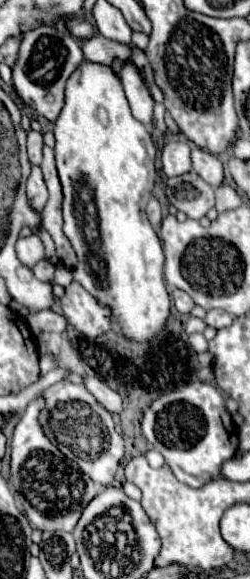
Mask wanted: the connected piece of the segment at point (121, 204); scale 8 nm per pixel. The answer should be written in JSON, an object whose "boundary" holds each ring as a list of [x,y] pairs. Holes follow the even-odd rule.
{"boundary":[[[84,60],[68,78],[66,104],[54,124],[56,168],[64,190],[64,234],[78,254],[78,266],[72,270],[74,280],[102,304],[112,308],[112,318],[120,324],[124,336],[134,340],[150,340],[164,328],[170,314],[170,296],[162,280],[162,244],[144,214],[156,180],[156,146],[152,142],[152,134],[132,116],[126,94],[122,92],[122,82],[112,66],[90,60]],[[92,220],[98,222],[100,234],[92,234]]]}

